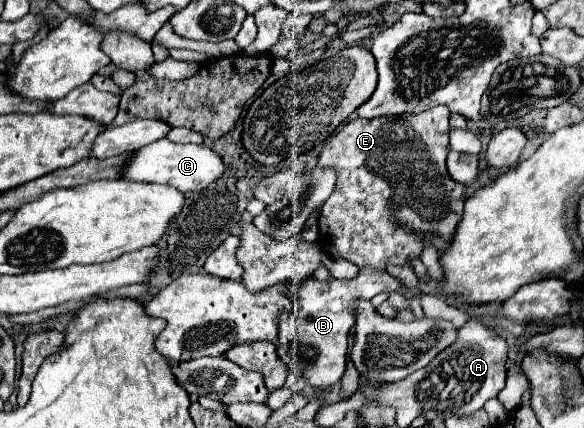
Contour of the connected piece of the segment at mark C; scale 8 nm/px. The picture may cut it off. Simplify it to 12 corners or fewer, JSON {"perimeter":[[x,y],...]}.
{"perimeter":[[166,137],[132,153],[122,179],[200,191],[224,173],[206,145]]}

